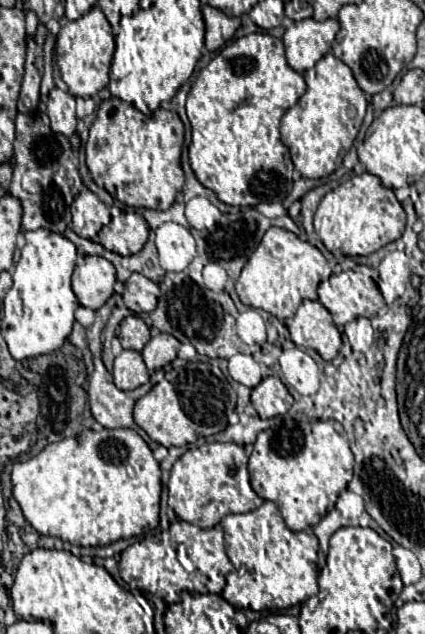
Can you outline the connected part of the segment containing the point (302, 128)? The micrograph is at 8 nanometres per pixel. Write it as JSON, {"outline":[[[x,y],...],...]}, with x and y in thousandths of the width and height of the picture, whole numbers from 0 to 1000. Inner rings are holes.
{"outline":[[[779,84],[718,115],[718,131],[718,150],[661,188],[661,219],[685,241],[694,267],[713,279],[751,282],[779,276],[826,235],[854,194],[864,159],[826,109]]]}

